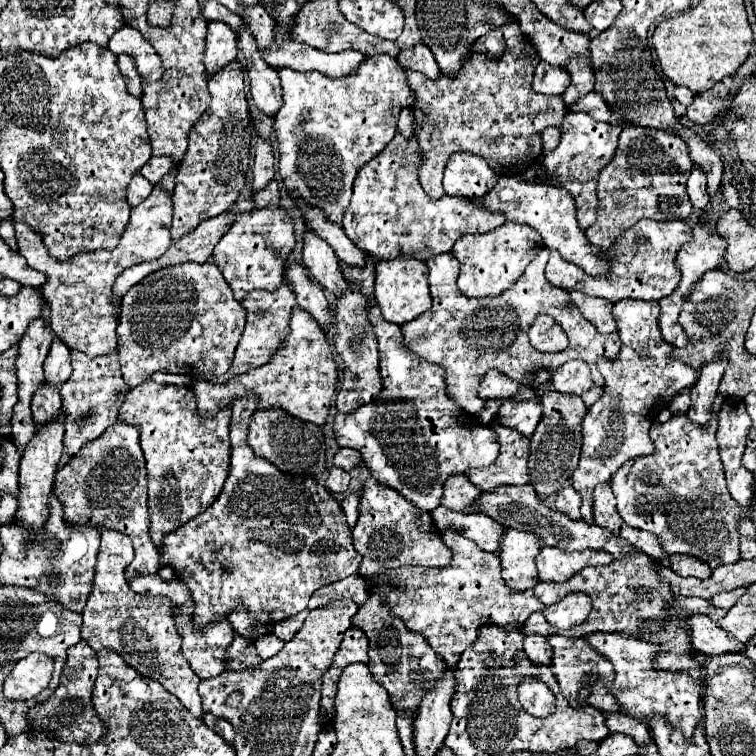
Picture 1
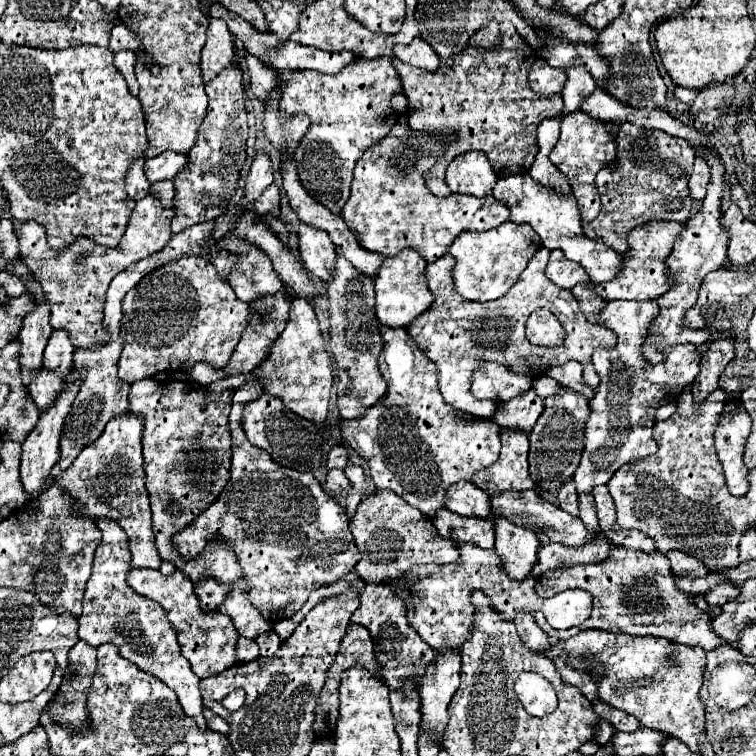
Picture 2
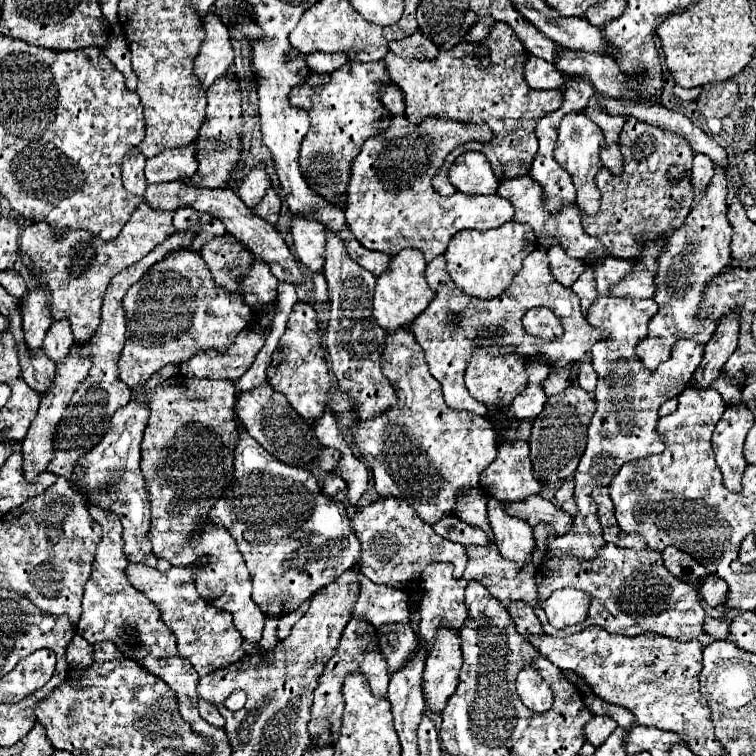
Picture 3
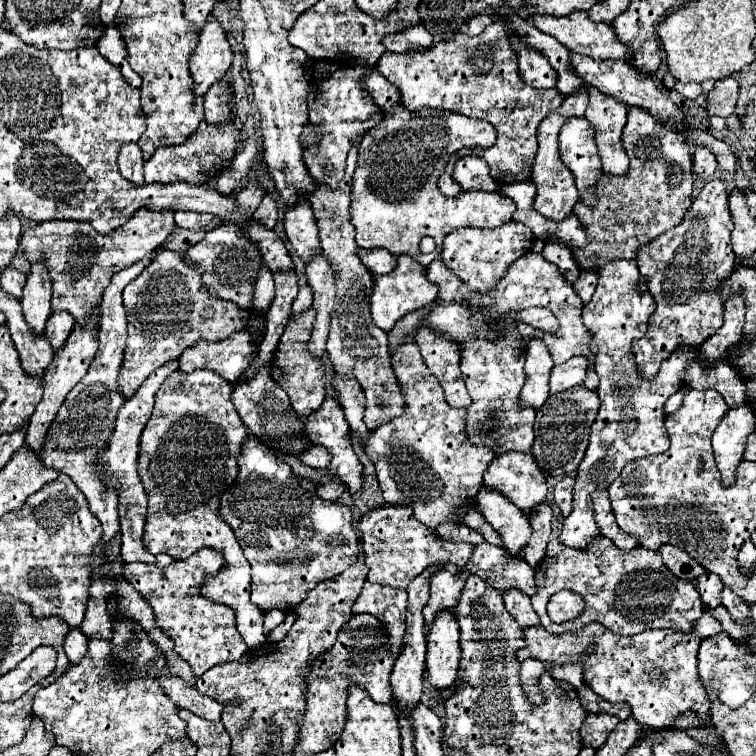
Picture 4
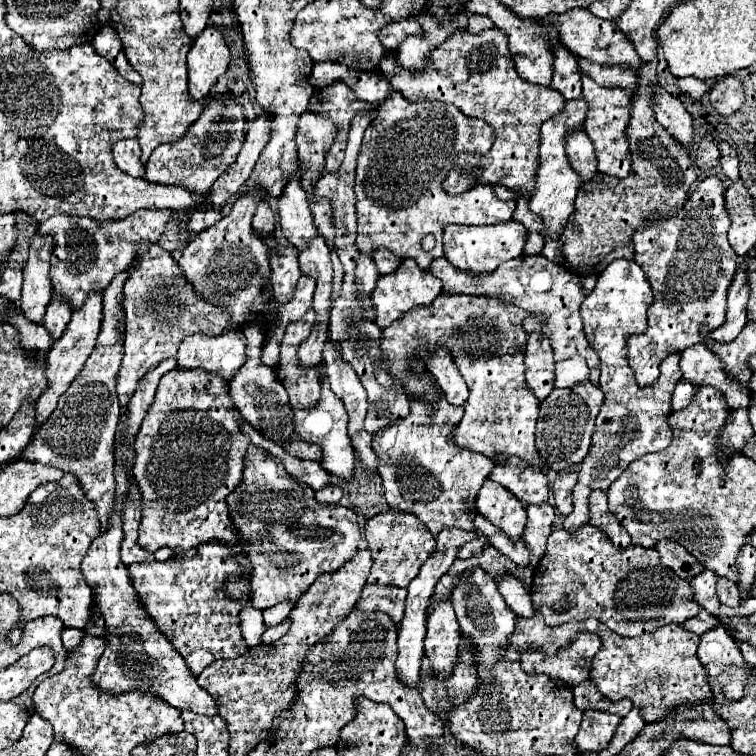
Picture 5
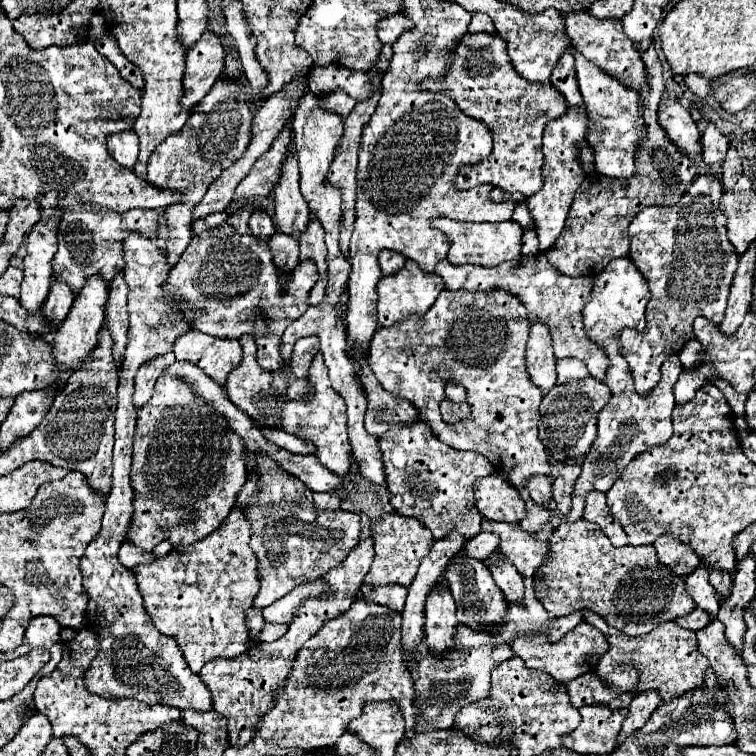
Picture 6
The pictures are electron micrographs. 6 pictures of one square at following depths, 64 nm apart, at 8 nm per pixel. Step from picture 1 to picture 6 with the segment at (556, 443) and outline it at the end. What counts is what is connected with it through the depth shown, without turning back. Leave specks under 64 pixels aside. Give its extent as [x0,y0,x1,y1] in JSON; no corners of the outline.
[540,376,610,462]

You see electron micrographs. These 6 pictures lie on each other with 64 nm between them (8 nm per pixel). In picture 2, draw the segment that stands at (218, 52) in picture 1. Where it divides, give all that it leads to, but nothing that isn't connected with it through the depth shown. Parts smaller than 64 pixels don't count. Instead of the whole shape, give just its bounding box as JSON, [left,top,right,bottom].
[200,18,234,84]

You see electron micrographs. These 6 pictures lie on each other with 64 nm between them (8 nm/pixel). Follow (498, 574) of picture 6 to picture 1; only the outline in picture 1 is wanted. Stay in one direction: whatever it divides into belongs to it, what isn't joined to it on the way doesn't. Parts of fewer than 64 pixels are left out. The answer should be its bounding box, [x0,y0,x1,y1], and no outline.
[524,634,552,664]

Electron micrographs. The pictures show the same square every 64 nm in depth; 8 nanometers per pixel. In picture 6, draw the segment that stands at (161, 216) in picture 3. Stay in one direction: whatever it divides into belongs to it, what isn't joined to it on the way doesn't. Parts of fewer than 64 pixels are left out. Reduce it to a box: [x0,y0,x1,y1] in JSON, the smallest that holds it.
[52,210,158,292]

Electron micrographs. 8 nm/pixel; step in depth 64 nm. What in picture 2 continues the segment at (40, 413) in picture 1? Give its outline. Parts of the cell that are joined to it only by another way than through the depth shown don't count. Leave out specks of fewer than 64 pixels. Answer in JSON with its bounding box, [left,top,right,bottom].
[28,366,62,412]

